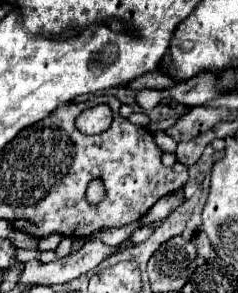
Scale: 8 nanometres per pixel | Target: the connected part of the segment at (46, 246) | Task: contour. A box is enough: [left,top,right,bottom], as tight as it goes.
[38,233,62,251]

